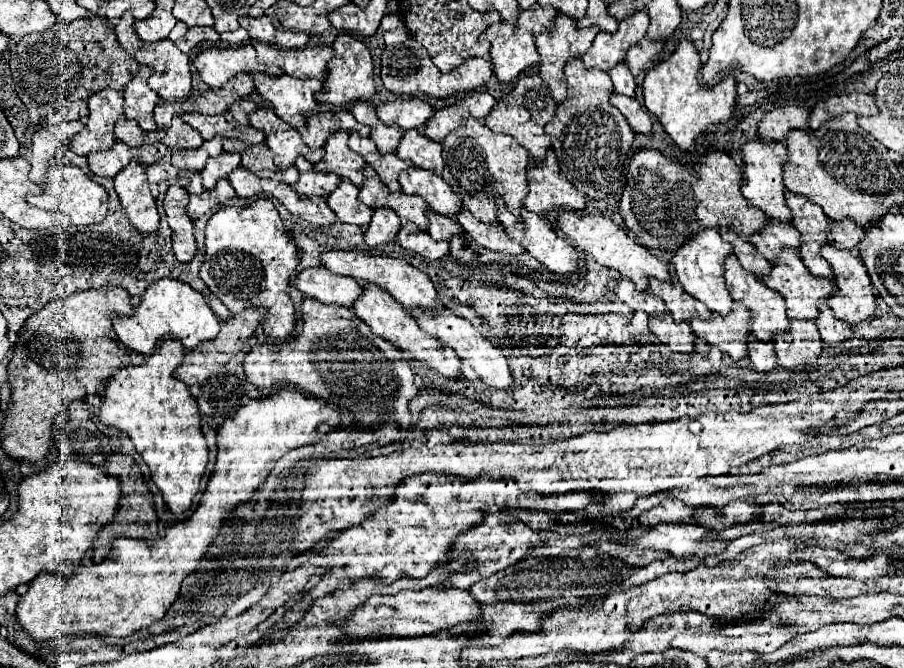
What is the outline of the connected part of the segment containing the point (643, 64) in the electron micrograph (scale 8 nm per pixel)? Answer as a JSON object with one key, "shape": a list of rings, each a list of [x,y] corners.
{"shape":[[[647,37],[641,43],[637,43],[635,47],[631,47],[627,53],[627,65],[633,73],[633,77],[647,73],[653,67],[653,63],[661,51],[663,51],[663,43],[647,39]]]}

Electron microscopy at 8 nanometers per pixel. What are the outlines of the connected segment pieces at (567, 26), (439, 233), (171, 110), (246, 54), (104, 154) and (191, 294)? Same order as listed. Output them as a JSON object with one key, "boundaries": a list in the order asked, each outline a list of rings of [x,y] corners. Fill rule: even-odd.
{"boundaries":[[[[557,15],[557,21],[553,25],[553,29],[547,33],[537,33],[535,35],[535,45],[537,45],[537,51],[541,55],[541,65],[539,65],[539,75],[541,79],[549,85],[549,91],[551,91],[551,99],[555,103],[561,103],[565,97],[567,97],[567,85],[565,85],[565,75],[563,75],[563,67],[569,59],[577,59],[581,57],[593,43],[595,35],[597,35],[597,27],[589,27],[589,29],[579,29],[577,23],[565,15]]],[[[429,211],[429,229],[427,231],[435,241],[441,241],[441,239],[451,239],[453,235],[461,233],[461,225],[455,219]]],[[[161,103],[155,107],[155,123],[157,127],[169,127],[173,115],[183,115],[183,103]]],[[[249,43],[241,45],[237,49],[209,49],[209,51],[203,51],[201,55],[197,55],[193,65],[199,71],[201,79],[213,89],[219,89],[229,79],[233,79],[233,75],[239,75],[239,73],[261,71],[261,73],[269,73],[271,77],[281,77],[285,73],[277,65],[261,65],[257,61],[255,47],[249,45]]],[[[117,143],[113,149],[109,151],[97,151],[97,153],[89,153],[89,169],[95,175],[101,177],[115,177],[123,167],[121,167],[121,147],[123,143]]],[[[159,279],[155,281],[139,299],[139,303],[135,305],[135,313],[133,317],[119,317],[113,321],[113,329],[119,337],[119,341],[123,345],[127,345],[129,349],[149,357],[155,351],[157,341],[167,335],[173,333],[175,337],[181,339],[181,343],[185,345],[187,351],[197,349],[201,343],[215,339],[219,333],[221,321],[217,319],[217,315],[211,311],[209,303],[205,301],[205,297],[195,291],[191,285],[177,281],[177,279]]]]}

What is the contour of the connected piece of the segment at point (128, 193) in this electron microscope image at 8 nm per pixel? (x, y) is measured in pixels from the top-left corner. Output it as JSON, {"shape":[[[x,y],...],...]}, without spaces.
{"shape":[[[131,161],[115,179],[115,191],[119,201],[141,235],[151,235],[159,229],[159,213],[155,199],[149,191],[145,167],[137,161]]]}

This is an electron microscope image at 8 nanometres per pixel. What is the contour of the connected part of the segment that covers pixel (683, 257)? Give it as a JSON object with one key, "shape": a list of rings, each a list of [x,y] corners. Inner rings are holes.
{"shape":[[[707,229],[701,235],[695,235],[695,239],[687,241],[675,255],[673,255],[673,265],[675,265],[675,273],[679,283],[683,285],[683,289],[693,295],[695,299],[699,299],[701,303],[705,303],[713,313],[719,315],[729,315],[731,307],[733,307],[733,299],[729,295],[729,289],[725,285],[725,259],[727,255],[733,253],[733,247],[729,247],[727,241],[721,239],[719,231],[715,229]]]}

